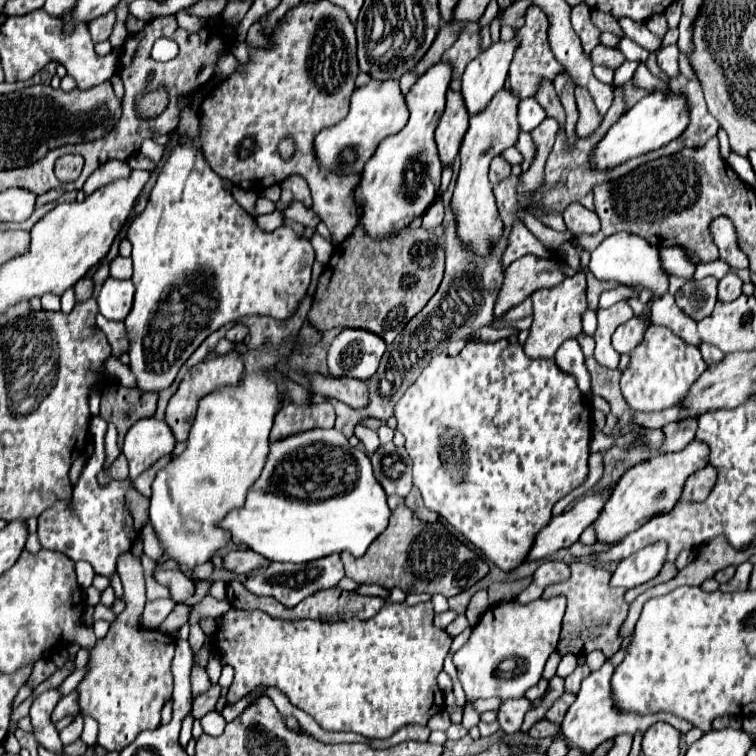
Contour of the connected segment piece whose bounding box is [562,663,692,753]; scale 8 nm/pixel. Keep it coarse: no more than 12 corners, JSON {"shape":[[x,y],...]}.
{"shape":[[604,663],[566,711],[562,735],[584,753],[620,733],[646,733],[656,721],[682,733],[692,725],[668,713],[632,715],[612,707]]}

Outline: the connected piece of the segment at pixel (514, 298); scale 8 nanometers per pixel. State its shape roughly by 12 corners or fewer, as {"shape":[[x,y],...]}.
{"shape":[[524,255],[506,269],[496,317],[562,283],[558,259]]}

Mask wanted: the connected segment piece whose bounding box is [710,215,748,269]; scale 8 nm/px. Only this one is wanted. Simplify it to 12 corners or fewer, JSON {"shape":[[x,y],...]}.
{"shape":[[732,219],[710,223],[720,259],[732,269],[746,269],[748,257],[738,245]]}

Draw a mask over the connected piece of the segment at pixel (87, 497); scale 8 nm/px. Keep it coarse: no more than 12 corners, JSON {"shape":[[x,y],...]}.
{"shape":[[106,421],[72,491],[38,517],[44,549],[90,561],[112,579],[148,523],[128,479],[98,483]]}

